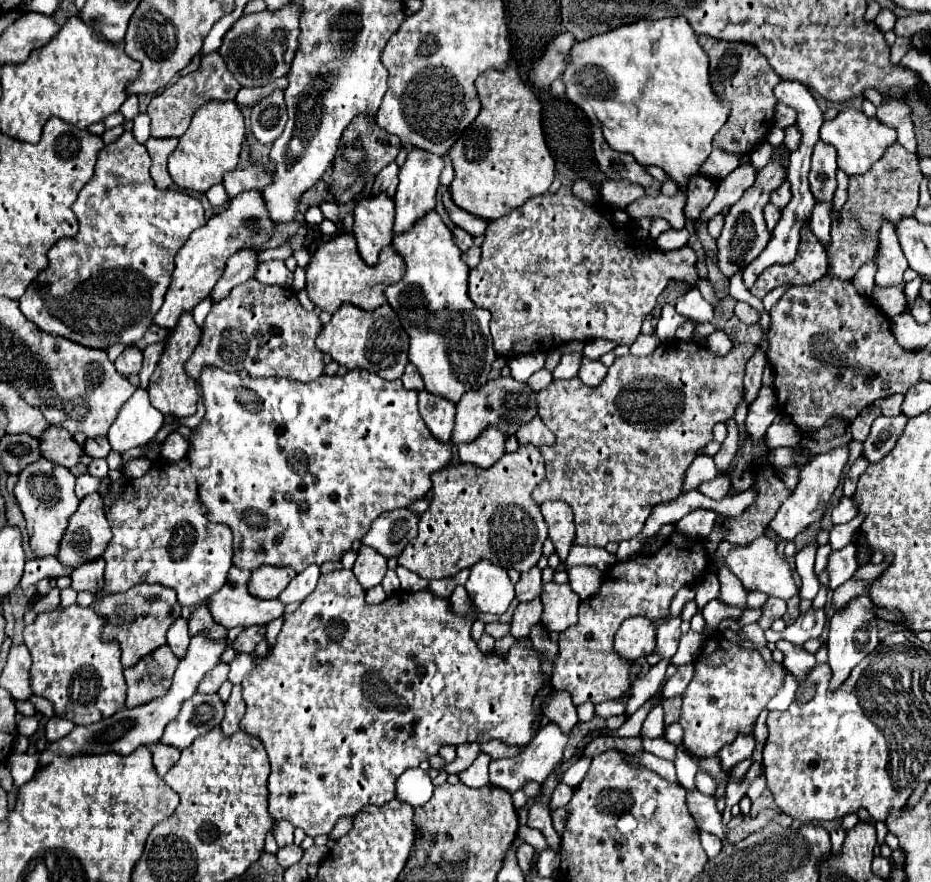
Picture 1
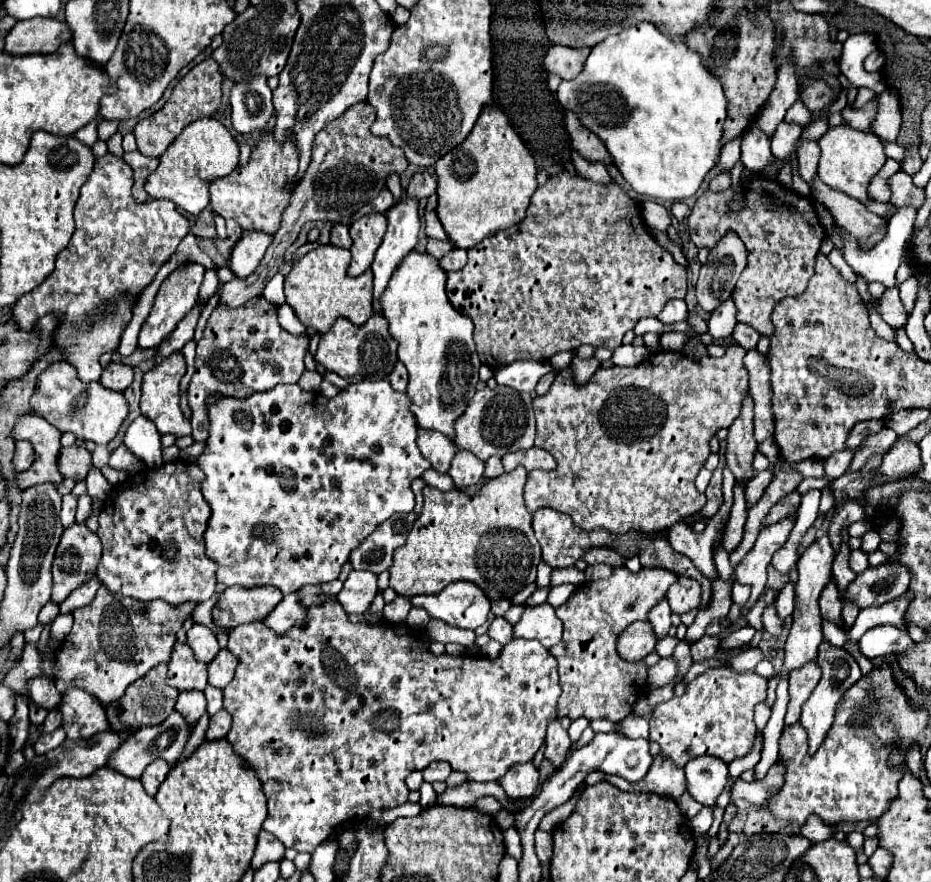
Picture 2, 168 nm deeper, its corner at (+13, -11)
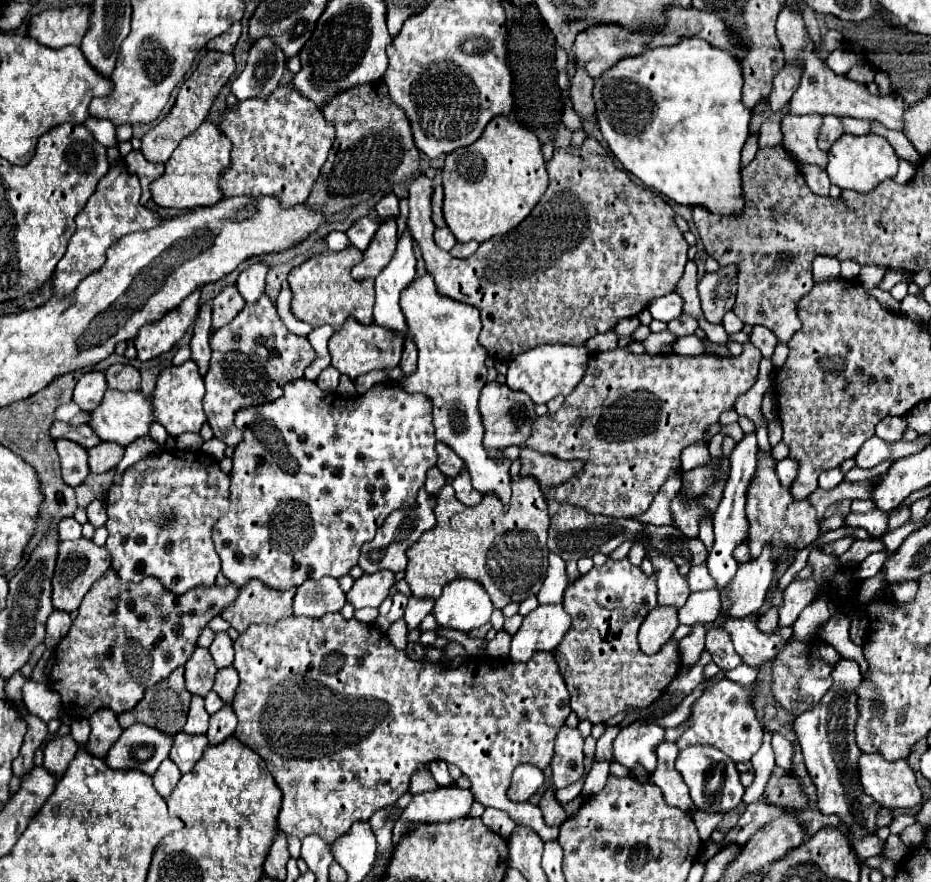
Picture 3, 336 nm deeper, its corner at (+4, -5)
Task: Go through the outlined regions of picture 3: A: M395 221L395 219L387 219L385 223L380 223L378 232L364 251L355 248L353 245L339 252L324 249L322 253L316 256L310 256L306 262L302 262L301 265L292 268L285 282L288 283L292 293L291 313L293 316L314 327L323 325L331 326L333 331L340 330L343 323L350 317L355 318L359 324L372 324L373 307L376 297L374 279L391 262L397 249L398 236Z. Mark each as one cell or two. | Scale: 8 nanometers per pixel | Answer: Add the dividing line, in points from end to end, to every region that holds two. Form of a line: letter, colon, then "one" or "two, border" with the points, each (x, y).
A: two, border (364, 251), (362, 259), (350, 270), (350, 274), (358, 280), (365, 278), (373, 279)

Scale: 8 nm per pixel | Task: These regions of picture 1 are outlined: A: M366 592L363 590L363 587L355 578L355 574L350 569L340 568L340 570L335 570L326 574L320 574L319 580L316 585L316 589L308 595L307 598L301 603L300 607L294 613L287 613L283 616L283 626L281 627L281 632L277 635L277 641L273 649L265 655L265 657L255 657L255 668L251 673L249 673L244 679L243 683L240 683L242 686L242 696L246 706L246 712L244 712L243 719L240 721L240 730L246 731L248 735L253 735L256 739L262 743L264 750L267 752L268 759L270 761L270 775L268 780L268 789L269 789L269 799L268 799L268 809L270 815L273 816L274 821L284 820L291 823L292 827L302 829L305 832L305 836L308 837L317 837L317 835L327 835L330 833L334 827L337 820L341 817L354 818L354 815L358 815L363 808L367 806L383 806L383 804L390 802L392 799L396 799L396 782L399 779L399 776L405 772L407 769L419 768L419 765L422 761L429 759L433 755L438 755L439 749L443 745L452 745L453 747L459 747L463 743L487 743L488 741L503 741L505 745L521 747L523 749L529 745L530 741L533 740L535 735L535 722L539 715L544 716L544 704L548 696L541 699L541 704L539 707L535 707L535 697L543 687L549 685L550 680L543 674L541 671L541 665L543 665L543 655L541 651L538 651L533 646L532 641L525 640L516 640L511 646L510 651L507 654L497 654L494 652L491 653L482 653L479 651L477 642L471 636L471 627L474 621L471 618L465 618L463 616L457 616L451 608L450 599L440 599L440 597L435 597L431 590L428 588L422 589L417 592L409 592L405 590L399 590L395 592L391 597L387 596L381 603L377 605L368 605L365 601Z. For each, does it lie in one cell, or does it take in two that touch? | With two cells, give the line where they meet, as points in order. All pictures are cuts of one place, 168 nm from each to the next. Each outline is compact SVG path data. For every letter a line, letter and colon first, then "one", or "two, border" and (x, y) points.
A: one

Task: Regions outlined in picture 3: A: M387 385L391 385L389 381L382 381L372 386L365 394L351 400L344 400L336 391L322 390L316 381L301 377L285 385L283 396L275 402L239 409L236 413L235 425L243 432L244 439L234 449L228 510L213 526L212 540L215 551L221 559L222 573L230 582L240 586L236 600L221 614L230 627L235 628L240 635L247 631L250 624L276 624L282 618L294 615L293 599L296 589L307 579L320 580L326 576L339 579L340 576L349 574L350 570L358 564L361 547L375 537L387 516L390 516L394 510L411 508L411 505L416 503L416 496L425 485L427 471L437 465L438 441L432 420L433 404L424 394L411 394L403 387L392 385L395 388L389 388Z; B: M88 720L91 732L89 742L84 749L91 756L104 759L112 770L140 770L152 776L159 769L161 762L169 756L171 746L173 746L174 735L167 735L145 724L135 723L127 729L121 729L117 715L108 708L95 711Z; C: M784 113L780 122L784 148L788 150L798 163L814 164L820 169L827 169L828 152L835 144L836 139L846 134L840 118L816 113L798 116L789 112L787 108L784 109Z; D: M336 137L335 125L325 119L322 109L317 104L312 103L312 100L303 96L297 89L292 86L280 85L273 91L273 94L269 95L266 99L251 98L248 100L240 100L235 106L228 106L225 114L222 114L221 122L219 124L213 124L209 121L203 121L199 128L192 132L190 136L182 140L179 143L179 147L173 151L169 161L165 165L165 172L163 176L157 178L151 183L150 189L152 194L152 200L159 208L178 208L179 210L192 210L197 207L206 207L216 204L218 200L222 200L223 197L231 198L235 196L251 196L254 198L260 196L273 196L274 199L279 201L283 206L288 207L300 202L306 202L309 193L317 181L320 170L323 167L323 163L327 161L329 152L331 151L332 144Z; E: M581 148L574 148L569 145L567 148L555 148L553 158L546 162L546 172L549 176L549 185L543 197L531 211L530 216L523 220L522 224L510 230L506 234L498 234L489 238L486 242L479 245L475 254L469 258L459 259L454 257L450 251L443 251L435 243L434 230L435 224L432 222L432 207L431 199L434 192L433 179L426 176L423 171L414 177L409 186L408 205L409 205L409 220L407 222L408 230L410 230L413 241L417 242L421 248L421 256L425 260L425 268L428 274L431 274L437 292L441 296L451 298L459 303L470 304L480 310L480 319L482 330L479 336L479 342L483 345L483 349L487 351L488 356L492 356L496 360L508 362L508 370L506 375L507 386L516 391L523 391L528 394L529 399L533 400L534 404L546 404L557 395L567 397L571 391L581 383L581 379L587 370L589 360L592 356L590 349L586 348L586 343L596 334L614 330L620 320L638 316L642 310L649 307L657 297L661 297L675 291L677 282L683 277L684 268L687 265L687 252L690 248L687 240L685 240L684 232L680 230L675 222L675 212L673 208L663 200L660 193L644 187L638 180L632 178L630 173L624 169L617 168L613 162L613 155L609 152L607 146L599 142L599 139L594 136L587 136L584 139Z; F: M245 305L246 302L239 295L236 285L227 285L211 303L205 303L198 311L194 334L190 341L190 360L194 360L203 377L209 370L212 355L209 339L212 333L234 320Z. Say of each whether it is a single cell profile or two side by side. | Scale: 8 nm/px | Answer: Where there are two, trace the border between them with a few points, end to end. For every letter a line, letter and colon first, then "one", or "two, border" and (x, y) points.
A: two, border (240, 587), (250, 579), (256, 578), (269, 587), (282, 590), (292, 586), (296, 588)
B: two, border (123, 729), (110, 746), (104, 759)
C: two, border (824, 115), (817, 136), (817, 146), (827, 153)
D: two, border (218, 124), (218, 129), (231, 145), (231, 164), (219, 179), (219, 187), (223, 196)
E: two, border (585, 347), (583, 345), (563, 343), (537, 345), (519, 352), (508, 362)
F: two, border (211, 303), (211, 322), (208, 329), (210, 336)

